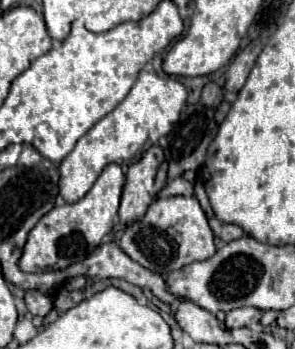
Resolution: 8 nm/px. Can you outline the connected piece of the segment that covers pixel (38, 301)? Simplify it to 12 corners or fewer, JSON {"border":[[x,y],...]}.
{"border":[[25,291],[25,305],[45,317],[53,301],[41,291]]}

